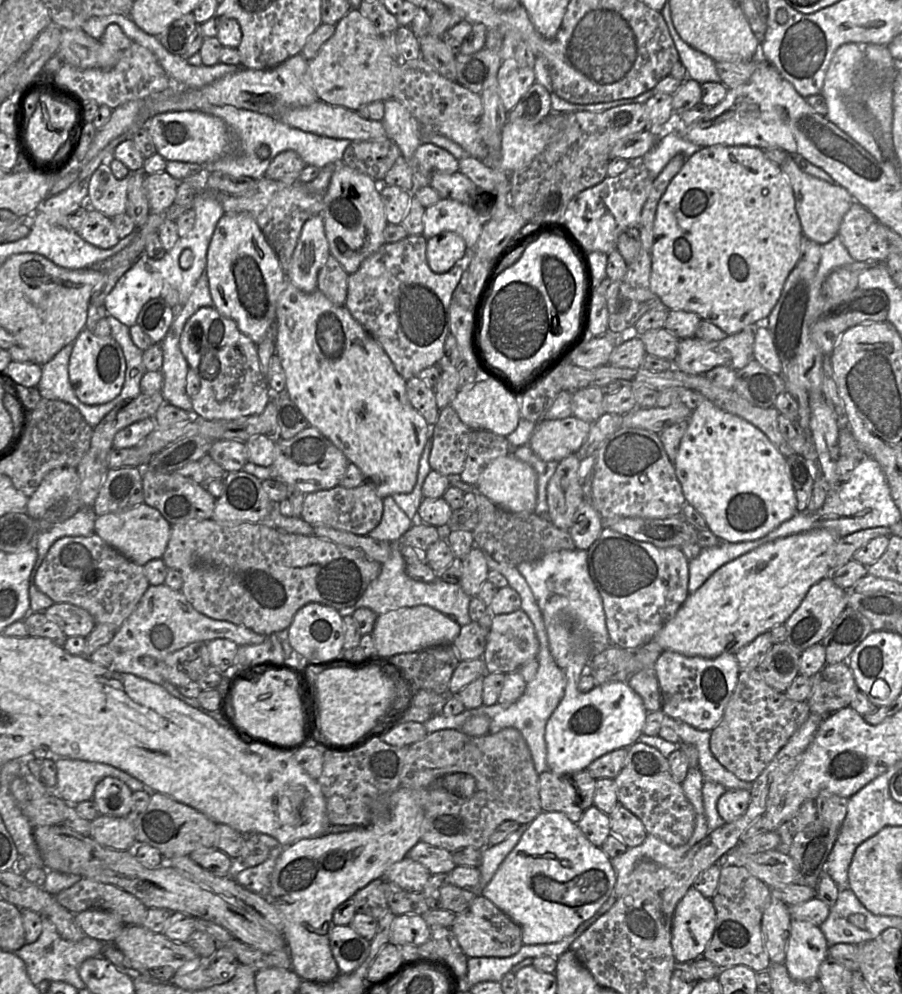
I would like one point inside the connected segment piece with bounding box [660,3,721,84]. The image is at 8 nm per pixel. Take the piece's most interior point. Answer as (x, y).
(700, 67)

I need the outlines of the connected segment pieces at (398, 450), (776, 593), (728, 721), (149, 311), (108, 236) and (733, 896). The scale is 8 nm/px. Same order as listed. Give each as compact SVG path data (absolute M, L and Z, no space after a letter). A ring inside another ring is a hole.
M288 282L287 286L280 294L277 310L277 338L276 354L281 360L281 365L285 373L285 391L296 404L301 413L309 423L315 427L326 438L328 438L349 460L354 463L364 475L366 481L373 487L379 497L393 494L404 494L411 492L417 482L419 461L426 442L430 439L430 427L424 418L412 407L406 395L406 381L397 373L390 358L381 346L370 336L370 334L352 317L345 306L338 306L332 303L321 292L304 292L294 284Z
M814 529L765 543L724 564L694 593L689 594L676 615L653 638L663 651L687 657L714 659L721 654L735 655L758 635L784 624L799 607L812 585L829 577L830 562L839 538L830 530Z
M757 670L740 671L719 725L711 731L710 750L738 779L752 783L810 715L807 702L792 701L770 688Z
M157 297L147 301L142 306L136 319L136 325L138 325L152 341L161 343L174 318L172 307L164 298Z
M95 209L88 211L77 233L85 241L103 249L115 246L120 240L112 218Z
M722 866L715 894L711 898L716 912L713 936L703 956L720 968L743 965L756 973L771 965L767 953L761 922L765 909L773 898L771 888L739 866Z

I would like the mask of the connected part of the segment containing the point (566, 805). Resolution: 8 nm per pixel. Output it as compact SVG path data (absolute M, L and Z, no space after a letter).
M550 770L539 774L539 796L544 812L562 812L574 823L578 823L583 816L584 810L576 804L569 775Z

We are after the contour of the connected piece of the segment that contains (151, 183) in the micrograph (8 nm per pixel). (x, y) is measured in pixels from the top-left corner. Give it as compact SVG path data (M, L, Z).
M166 171L146 176L146 193L151 213L163 213L174 205L178 183Z

